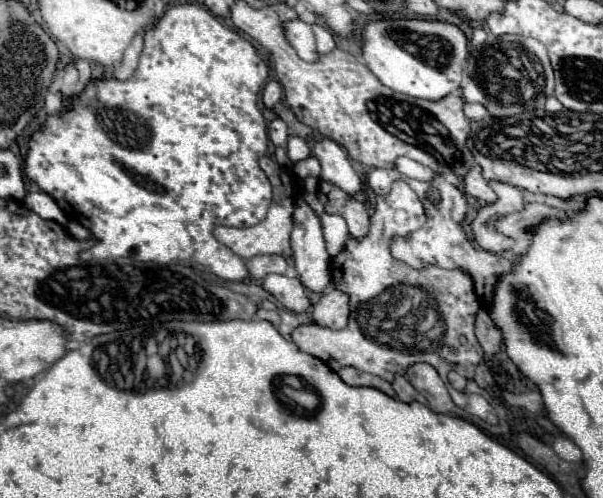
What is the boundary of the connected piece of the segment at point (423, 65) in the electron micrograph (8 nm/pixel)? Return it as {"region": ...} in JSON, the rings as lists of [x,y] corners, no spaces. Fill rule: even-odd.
{"region":[[[375,20],[363,32],[363,60],[387,88],[413,98],[441,100],[459,90],[467,60],[467,38],[457,26],[445,22]]]}

